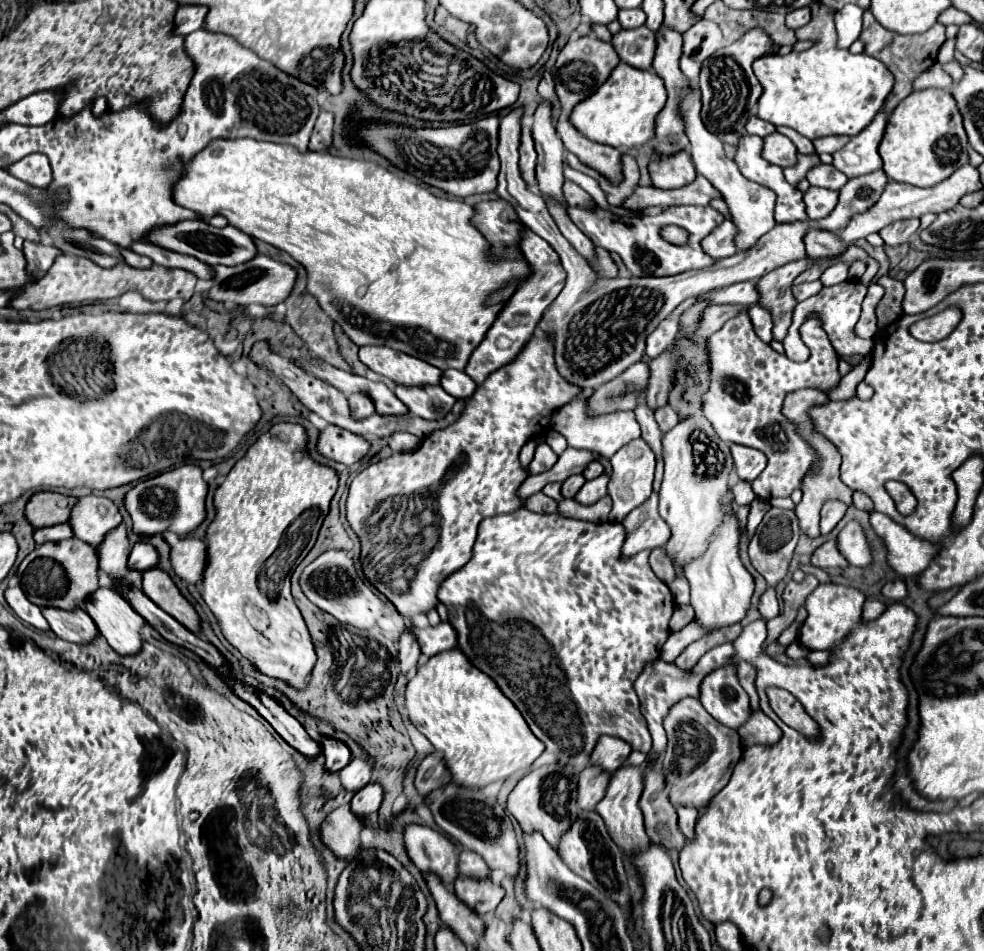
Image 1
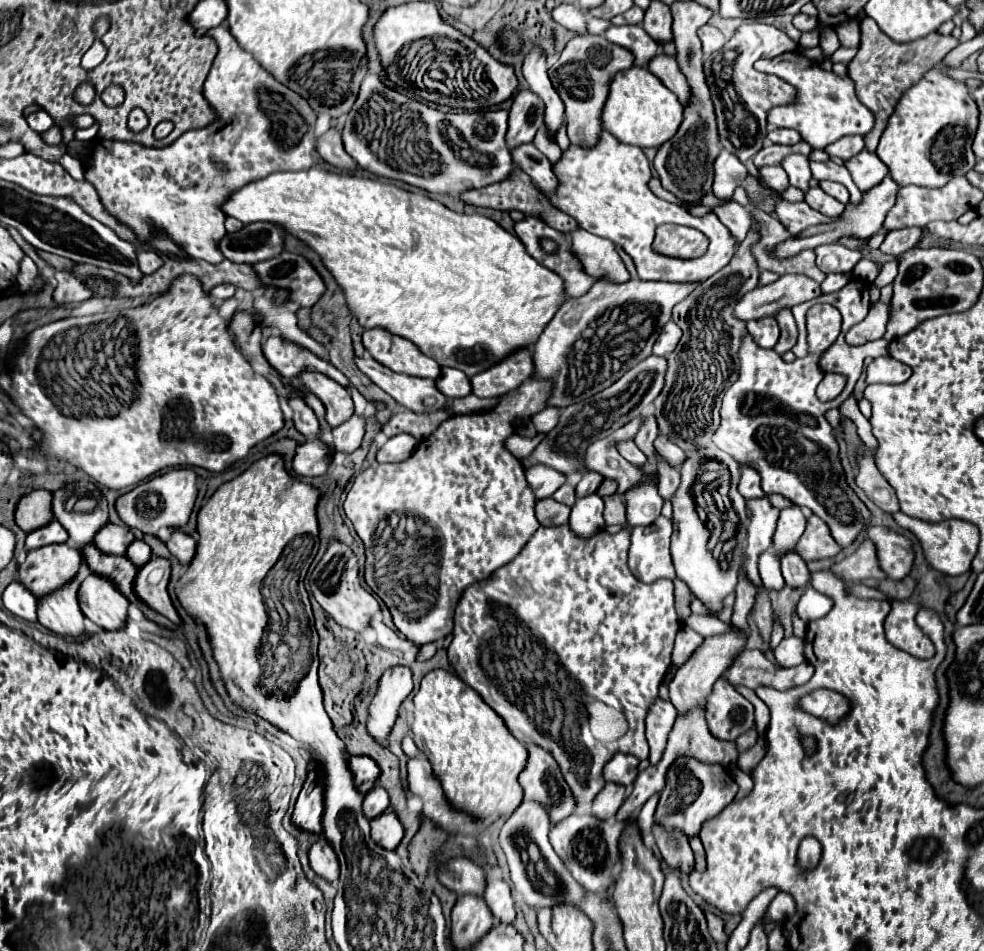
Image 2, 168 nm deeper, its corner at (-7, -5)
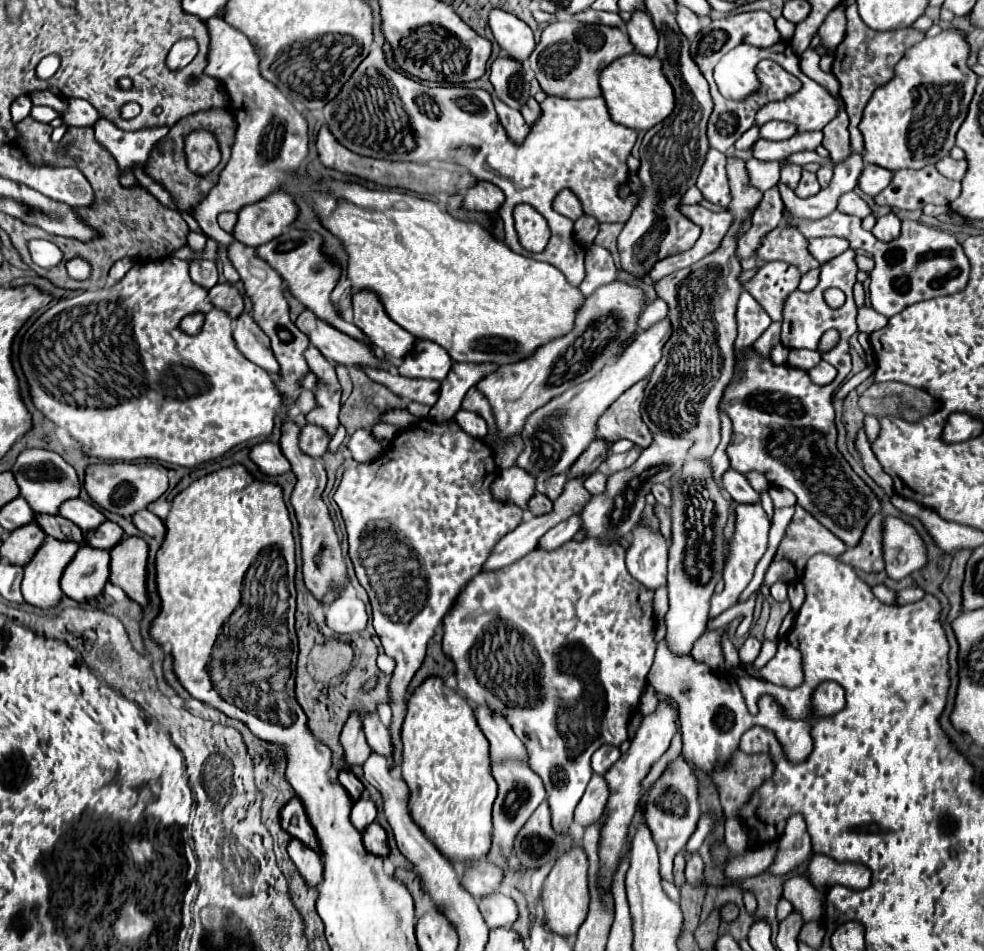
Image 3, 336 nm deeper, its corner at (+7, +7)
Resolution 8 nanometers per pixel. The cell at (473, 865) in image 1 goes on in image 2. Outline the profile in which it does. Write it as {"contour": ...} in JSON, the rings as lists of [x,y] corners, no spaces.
{"contour":[[[499,878],[487,880],[487,890],[483,898],[497,924],[511,924],[515,920],[515,906],[511,898],[511,888],[507,886],[507,882]]]}

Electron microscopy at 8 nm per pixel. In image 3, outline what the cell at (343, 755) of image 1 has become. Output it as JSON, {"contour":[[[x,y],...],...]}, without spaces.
{"contour":[[[341,768],[341,770],[339,770],[339,782],[345,786],[345,790],[347,790],[349,796],[353,798],[353,802],[361,796],[363,784],[361,784],[361,780],[359,780],[349,768]]]}

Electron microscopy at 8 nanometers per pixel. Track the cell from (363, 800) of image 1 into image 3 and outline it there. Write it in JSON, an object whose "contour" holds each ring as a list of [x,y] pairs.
{"contour":[[[371,822],[363,830],[363,844],[373,854],[379,854],[379,856],[387,856],[389,854],[389,848],[387,848],[387,832],[377,822]]]}

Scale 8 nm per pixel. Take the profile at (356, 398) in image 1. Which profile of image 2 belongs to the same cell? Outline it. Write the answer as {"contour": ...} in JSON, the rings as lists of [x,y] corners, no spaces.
{"contour":[[[351,416],[347,422],[333,428],[335,452],[351,454],[353,450],[357,450],[363,440],[363,428],[365,428],[365,418],[359,418],[359,416]]]}

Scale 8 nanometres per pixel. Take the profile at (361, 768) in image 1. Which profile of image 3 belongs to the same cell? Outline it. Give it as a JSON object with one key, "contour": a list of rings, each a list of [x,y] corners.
{"contour":[[[363,794],[355,804],[353,804],[353,810],[351,810],[351,822],[353,826],[363,832],[367,824],[371,824],[377,816],[377,808],[375,808],[375,802],[371,800],[371,794]]]}

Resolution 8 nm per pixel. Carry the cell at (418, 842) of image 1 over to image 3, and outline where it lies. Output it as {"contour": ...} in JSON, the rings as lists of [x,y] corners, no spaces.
{"contour":[[[481,860],[481,862],[473,862],[473,866],[467,866],[467,870],[463,872],[463,880],[461,886],[473,896],[473,898],[483,898],[491,892],[499,890],[501,884],[501,868]]]}

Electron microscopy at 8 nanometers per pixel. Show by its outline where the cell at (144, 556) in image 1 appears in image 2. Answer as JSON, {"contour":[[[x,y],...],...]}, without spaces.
{"contour":[[[133,540],[131,546],[127,548],[127,558],[139,568],[139,566],[143,566],[143,562],[147,562],[151,558],[151,548],[141,540]]]}

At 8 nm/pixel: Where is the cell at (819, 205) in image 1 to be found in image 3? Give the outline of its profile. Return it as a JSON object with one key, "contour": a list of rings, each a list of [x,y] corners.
{"contour":[[[803,170],[803,176],[801,176],[801,180],[799,180],[799,186],[795,188],[795,194],[797,194],[799,198],[809,198],[809,196],[815,196],[819,190],[821,190],[821,186],[819,186],[819,182],[817,182],[817,176]]]}

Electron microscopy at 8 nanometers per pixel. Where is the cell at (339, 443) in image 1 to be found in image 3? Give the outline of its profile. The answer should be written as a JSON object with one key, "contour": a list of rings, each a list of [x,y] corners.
{"contour":[[[277,442],[257,444],[251,450],[251,458],[269,476],[279,476],[279,474],[285,474],[285,472],[291,470],[289,460],[281,454],[281,446]]]}

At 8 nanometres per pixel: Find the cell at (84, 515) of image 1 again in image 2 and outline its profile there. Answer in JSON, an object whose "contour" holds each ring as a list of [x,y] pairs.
{"contour":[[[73,480],[73,482],[67,482],[65,488],[53,490],[51,494],[53,494],[53,502],[51,502],[53,518],[67,530],[69,534],[67,544],[77,550],[91,544],[95,530],[99,530],[99,526],[103,526],[103,522],[109,520],[107,500],[103,492],[97,488],[97,484],[91,480]]]}

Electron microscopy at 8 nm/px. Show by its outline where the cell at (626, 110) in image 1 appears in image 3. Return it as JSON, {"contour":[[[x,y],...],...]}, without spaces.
{"contour":[[[631,52],[627,56],[621,56],[619,60],[613,60],[605,70],[599,74],[599,86],[603,92],[603,98],[607,102],[609,114],[613,122],[623,124],[633,130],[649,130],[661,120],[665,120],[673,106],[673,88],[667,82],[667,78],[661,72],[661,62],[653,56],[641,56],[637,52]]]}

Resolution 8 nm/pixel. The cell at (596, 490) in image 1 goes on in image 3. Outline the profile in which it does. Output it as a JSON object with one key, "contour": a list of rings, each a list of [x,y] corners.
{"contour":[[[573,514],[565,522],[559,522],[551,530],[547,530],[545,536],[539,540],[539,546],[545,548],[545,550],[555,550],[557,546],[569,542],[579,530],[581,530],[581,516],[579,514]]]}

